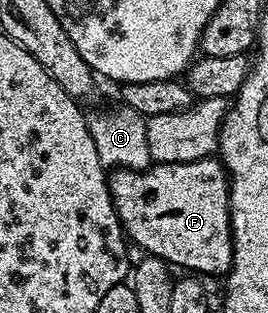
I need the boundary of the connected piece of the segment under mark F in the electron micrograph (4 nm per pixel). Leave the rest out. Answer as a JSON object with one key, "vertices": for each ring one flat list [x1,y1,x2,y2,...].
{"vertices":[[207,157,191,163,156,163,150,165,148,170,127,170,117,168,108,175,109,194,113,198,113,207,117,210,117,218,121,221,121,228,125,237,132,245,139,247,146,255,154,258,162,258,170,267,182,266,182,271,196,272,198,275,228,275,233,263,233,233,231,232,231,220,229,219,229,173,225,171,225,163,216,157]]}

